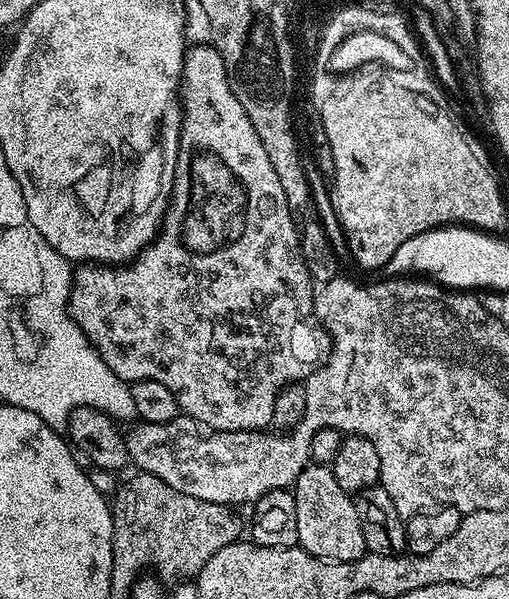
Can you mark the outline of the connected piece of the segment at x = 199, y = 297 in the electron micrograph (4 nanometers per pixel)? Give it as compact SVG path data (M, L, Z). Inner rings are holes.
M193 44L185 51L184 69L180 75L180 99L182 115L180 118L180 149L178 150L178 166L172 187L172 199L168 202L168 213L160 225L159 233L148 247L140 251L135 260L123 266L105 266L103 264L85 263L75 269L72 278L72 293L68 299L68 311L72 313L74 322L86 334L86 338L98 350L102 362L118 378L129 382L153 380L166 386L177 399L179 411L189 420L197 420L200 424L210 426L216 432L258 432L272 424L274 414L274 398L278 396L286 384L300 382L308 373L317 367L312 361L312 344L318 339L318 333L312 329L314 320L314 281L306 270L306 262L300 253L300 230L294 212L287 205L286 195L282 192L281 183L274 172L273 163L266 154L266 146L258 132L247 117L242 103L238 102L234 90L231 89L227 72L223 66L222 54L209 44ZM240 228L248 228L242 244L230 248L230 252L218 256L196 256L194 248L210 250L214 254L214 246L222 246L220 242L238 234Z

